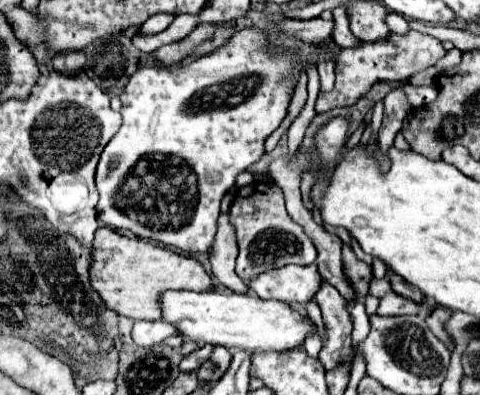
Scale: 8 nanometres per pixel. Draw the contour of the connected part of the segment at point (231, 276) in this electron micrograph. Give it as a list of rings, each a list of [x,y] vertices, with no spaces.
[[[220,215],[218,219],[218,233],[214,239],[214,245],[210,247],[210,263],[212,263],[212,275],[218,283],[228,287],[234,293],[248,293],[248,285],[234,273],[234,261],[238,255],[234,229],[228,223],[228,215]]]

